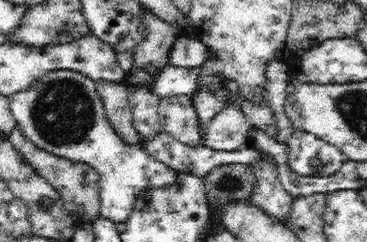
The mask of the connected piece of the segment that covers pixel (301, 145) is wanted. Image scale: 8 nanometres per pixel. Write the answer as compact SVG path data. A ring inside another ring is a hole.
M294 130L285 144L287 162L294 174L326 177L336 173L347 161L336 146L312 132Z

